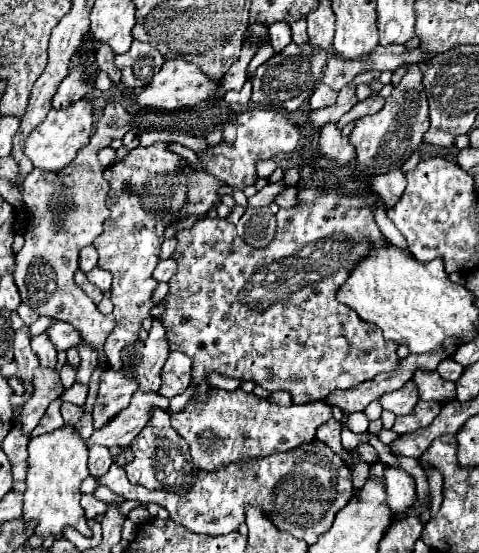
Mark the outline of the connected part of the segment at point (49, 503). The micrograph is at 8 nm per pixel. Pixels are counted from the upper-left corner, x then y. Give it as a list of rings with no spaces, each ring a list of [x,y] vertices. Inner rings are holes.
[[[59,427],[53,433],[31,437],[29,439],[29,473],[27,473],[27,491],[23,495],[23,519],[37,521],[37,535],[43,537],[61,537],[61,529],[71,525],[83,535],[91,535],[85,519],[85,511],[79,505],[81,491],[79,485],[89,477],[87,469],[87,445],[75,427]]]

